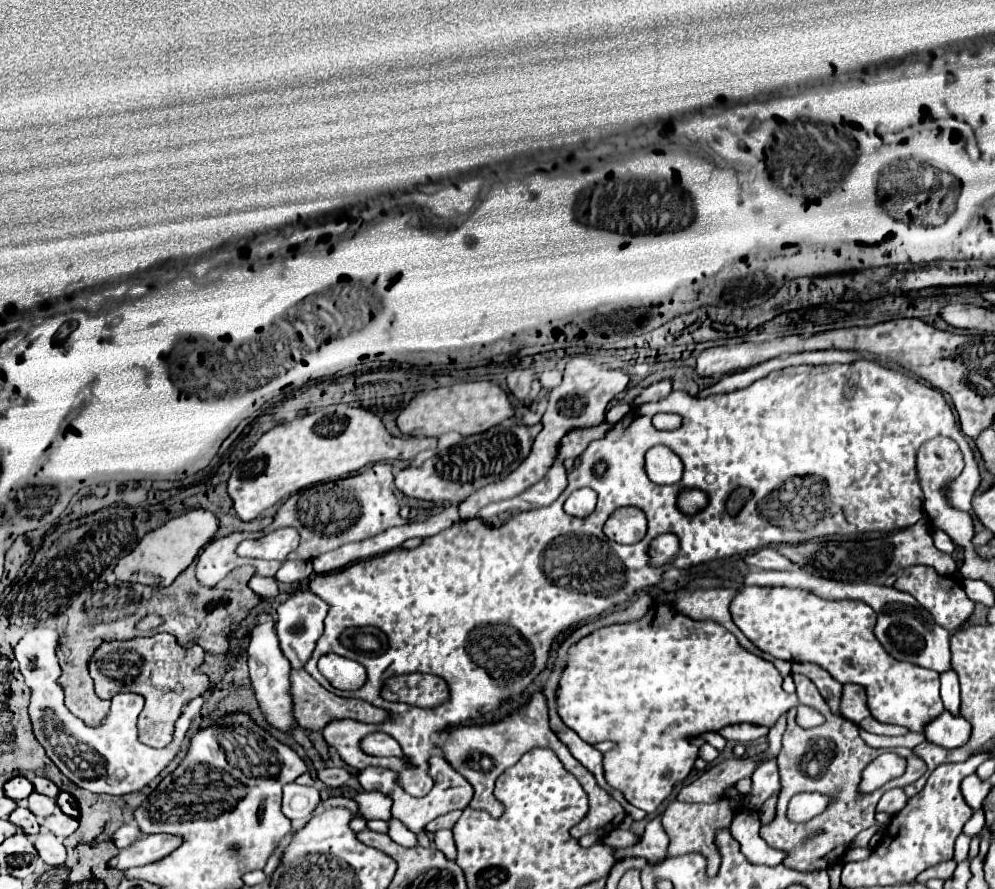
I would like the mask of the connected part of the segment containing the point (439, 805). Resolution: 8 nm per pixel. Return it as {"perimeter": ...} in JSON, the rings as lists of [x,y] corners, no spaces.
{"perimeter":[[[431,756],[429,758],[429,776],[433,780],[433,788],[427,796],[423,798],[411,798],[399,784],[399,776],[393,770],[385,770],[385,768],[365,768],[357,774],[357,780],[361,784],[363,790],[377,790],[385,796],[389,796],[393,800],[393,816],[399,818],[411,832],[423,832],[427,822],[431,822],[433,818],[447,814],[451,810],[463,810],[469,806],[471,798],[473,798],[473,788],[467,780],[463,780],[463,776],[459,776],[445,760],[443,756]]]}

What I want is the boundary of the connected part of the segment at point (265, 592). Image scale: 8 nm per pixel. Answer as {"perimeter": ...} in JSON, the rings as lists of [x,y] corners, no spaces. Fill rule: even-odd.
{"perimeter":[[[257,574],[249,580],[249,588],[261,598],[275,598],[279,594],[275,578],[263,578],[263,576],[257,576]]]}

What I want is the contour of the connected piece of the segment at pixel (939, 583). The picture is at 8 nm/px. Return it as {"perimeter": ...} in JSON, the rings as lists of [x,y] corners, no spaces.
{"perimeter":[[[913,566],[913,568],[905,568],[897,582],[895,582],[895,588],[901,590],[901,592],[907,592],[911,594],[933,618],[939,626],[947,628],[949,632],[957,632],[967,620],[969,616],[973,614],[973,608],[975,608],[975,602],[967,600],[967,594],[963,592],[963,588],[959,586],[959,582],[955,578],[943,578],[939,576],[933,568],[927,568],[927,566]]]}

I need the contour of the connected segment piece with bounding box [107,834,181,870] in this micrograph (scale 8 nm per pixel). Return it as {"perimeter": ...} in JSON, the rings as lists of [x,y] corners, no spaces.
{"perimeter":[[[167,834],[145,836],[145,838],[139,838],[129,848],[121,850],[117,856],[113,856],[107,862],[107,866],[115,870],[129,870],[135,866],[145,866],[145,864],[161,860],[163,856],[173,852],[173,848],[179,844],[181,842],[175,836],[167,836]]]}

